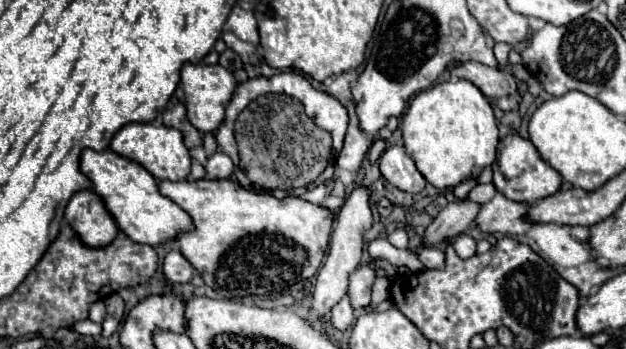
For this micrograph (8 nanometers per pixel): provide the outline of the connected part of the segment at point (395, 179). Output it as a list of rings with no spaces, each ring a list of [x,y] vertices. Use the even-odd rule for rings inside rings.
[[[398,144],[388,146],[380,156],[380,172],[392,186],[410,194],[418,194],[426,186],[426,180],[416,170],[414,160]]]

